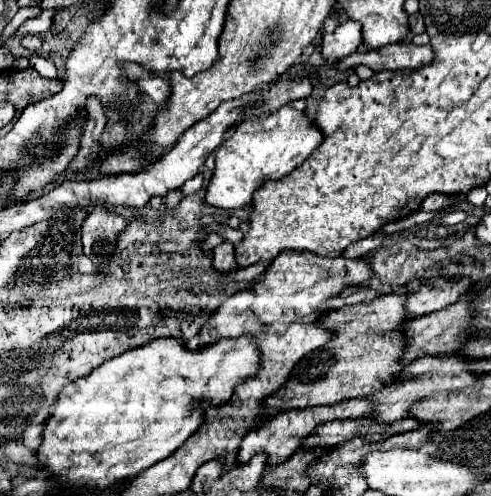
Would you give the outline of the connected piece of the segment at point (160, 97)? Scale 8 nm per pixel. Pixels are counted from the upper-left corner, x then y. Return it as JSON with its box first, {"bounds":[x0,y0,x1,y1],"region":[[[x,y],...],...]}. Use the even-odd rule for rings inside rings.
{"bounds":[122,63,172,107],"region":[[[126,63],[122,69],[124,69],[128,75],[140,79],[142,91],[146,91],[156,105],[164,107],[164,105],[168,103],[172,91],[170,91],[170,83],[168,83],[166,79],[162,79],[162,77],[158,77],[158,75],[150,75],[150,73],[146,73],[146,71],[142,71],[140,67],[130,65],[130,63]]]}

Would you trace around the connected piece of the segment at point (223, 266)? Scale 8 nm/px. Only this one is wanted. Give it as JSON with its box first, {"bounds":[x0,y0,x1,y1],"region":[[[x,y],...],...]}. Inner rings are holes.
{"bounds":[212,241,238,273],"region":[[[224,241],[222,245],[218,245],[214,251],[212,251],[212,261],[214,261],[214,267],[222,273],[226,271],[236,271],[238,265],[236,265],[236,259],[234,259],[234,245],[230,241]]]}

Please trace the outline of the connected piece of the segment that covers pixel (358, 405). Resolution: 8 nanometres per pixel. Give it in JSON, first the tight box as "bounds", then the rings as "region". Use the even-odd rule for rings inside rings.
{"bounds":[238,399,370,467],"region":[[[348,399],[348,401],[336,403],[336,405],[328,405],[328,407],[324,405],[324,407],[278,411],[244,437],[244,441],[240,443],[240,449],[238,449],[238,463],[250,461],[252,455],[256,455],[256,453],[268,453],[268,467],[276,467],[276,465],[284,463],[298,449],[298,445],[314,431],[314,427],[318,423],[326,423],[326,421],[334,421],[334,419],[358,419],[358,417],[364,417],[364,413],[366,415],[370,413],[370,401],[366,401],[366,399]]]}

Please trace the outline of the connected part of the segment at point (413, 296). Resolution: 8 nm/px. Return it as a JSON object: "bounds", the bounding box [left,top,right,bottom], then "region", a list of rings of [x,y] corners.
{"bounds":[404,279,468,319],"region":[[[420,279],[410,281],[406,285],[406,305],[404,311],[408,319],[416,319],[418,315],[426,315],[436,309],[444,309],[468,289],[468,279],[450,281],[450,279]]]}

